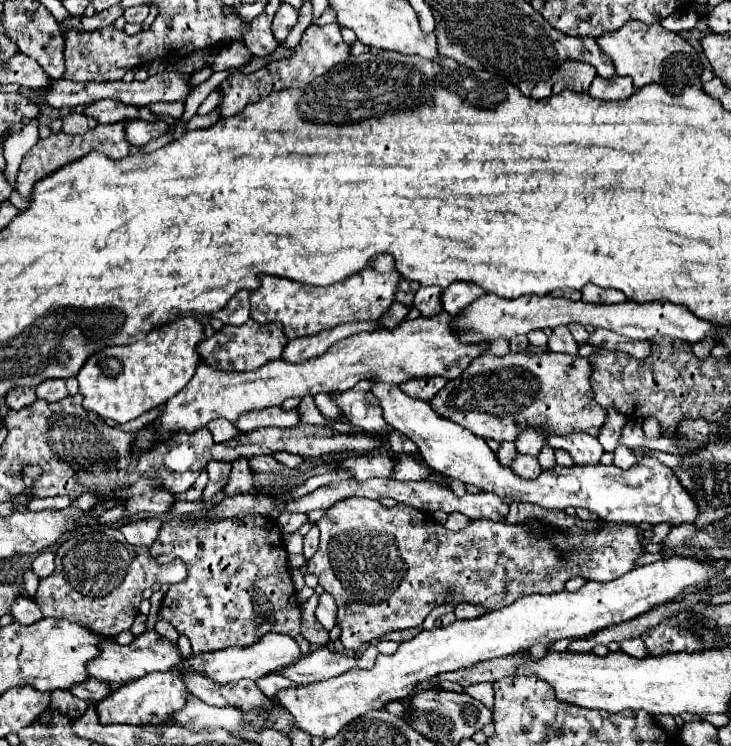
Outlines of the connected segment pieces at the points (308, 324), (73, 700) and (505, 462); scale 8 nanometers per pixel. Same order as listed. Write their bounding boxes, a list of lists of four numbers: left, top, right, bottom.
[[250,256,400,340],[50,690,88,718],[496,442,516,466]]

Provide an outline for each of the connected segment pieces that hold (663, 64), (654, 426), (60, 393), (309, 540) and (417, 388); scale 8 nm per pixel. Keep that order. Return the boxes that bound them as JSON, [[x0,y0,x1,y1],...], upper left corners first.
[[598,22,702,92],[642,418,660,438],[36,380,68,402],[304,524,318,560],[400,376,446,400]]

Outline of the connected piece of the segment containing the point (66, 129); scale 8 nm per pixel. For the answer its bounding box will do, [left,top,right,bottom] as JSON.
[62,112,96,134]

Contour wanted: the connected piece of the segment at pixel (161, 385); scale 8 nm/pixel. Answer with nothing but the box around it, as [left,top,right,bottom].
[76,318,204,424]

